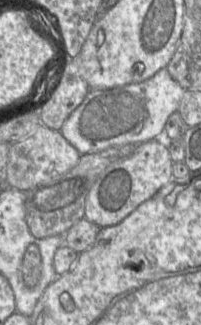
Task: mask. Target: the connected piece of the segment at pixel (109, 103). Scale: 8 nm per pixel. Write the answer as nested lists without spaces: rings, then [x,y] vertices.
[[[167,67],[142,82],[111,89],[90,89],[59,131],[81,155],[114,146],[141,144],[153,140],[164,130],[168,117],[178,111],[185,91],[171,77]]]

